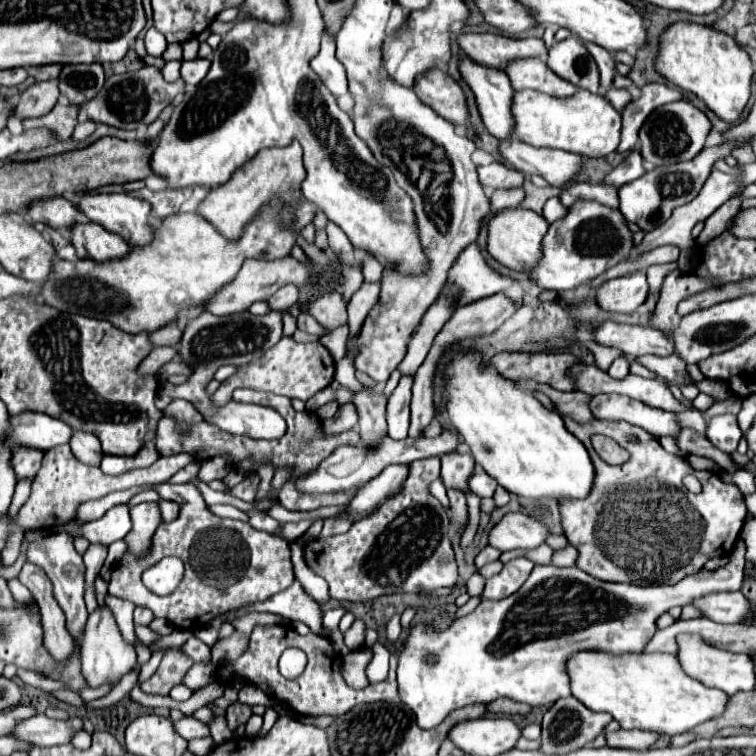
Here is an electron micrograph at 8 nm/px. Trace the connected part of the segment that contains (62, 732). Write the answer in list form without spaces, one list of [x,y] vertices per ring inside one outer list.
[[[37,714],[25,722],[21,722],[13,736],[31,742],[33,746],[57,746],[71,742],[73,734],[83,728],[81,718],[69,718],[69,720],[51,720],[45,714]]]

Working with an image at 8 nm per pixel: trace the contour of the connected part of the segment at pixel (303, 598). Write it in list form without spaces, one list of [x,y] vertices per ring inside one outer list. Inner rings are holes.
[[[293,580],[291,588],[285,588],[273,598],[257,604],[245,604],[237,610],[239,616],[247,612],[273,612],[289,620],[299,620],[307,624],[313,634],[321,634],[321,604],[317,600],[311,600],[311,596],[303,592],[303,586],[297,580]]]

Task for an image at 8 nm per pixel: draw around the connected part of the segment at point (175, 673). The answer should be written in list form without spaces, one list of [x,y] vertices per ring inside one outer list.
[[[171,648],[157,672],[149,680],[141,682],[141,690],[149,694],[169,694],[175,684],[181,684],[187,670],[189,668],[185,668],[185,656],[179,650]]]

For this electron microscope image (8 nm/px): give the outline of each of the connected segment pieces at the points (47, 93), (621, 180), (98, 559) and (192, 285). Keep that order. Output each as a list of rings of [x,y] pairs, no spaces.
[[[45,80],[45,82],[35,82],[29,86],[19,104],[15,106],[15,116],[17,118],[37,118],[47,112],[57,104],[59,98],[59,82],[57,80]]]
[[[635,148],[635,150],[629,152],[629,156],[617,168],[613,168],[605,176],[603,184],[611,184],[611,186],[619,188],[619,186],[623,186],[623,184],[643,176],[643,174],[645,174],[645,170],[643,170],[643,156],[639,156],[639,148]]]
[[[89,544],[87,552],[83,554],[83,560],[85,560],[85,566],[87,566],[87,574],[85,574],[85,584],[87,586],[93,586],[95,576],[99,574],[99,570],[105,562],[105,556],[107,556],[105,548],[99,548],[99,544]]]
[[[273,198],[271,204],[263,208],[263,212],[245,228],[243,236],[237,242],[227,240],[221,236],[205,218],[199,214],[175,214],[165,218],[155,226],[155,240],[151,244],[145,244],[143,248],[131,248],[127,256],[115,258],[109,262],[97,262],[97,260],[55,260],[55,272],[51,272],[51,280],[45,280],[41,284],[41,292],[37,300],[41,304],[47,304],[51,308],[59,308],[65,312],[75,312],[81,316],[91,316],[99,320],[109,320],[115,324],[115,328],[123,332],[155,332],[157,328],[173,322],[177,318],[177,312],[183,308],[201,308],[201,304],[211,298],[215,292],[219,292],[225,284],[229,284],[237,270],[241,268],[245,258],[263,258],[263,260],[275,260],[283,258],[291,252],[295,246],[295,234],[291,230],[285,230],[279,220],[279,208],[281,200]]]

